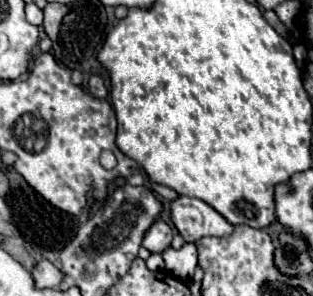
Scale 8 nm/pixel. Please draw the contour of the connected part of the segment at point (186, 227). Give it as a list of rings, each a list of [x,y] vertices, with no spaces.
[[[195,197],[175,199],[171,203],[171,219],[179,229],[181,237],[189,243],[207,235],[227,237],[235,229],[221,213],[217,213],[211,205]]]

